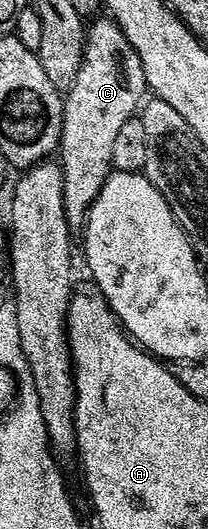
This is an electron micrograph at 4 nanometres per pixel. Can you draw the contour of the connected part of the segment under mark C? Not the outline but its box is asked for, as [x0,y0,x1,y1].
[59,17,147,232]

